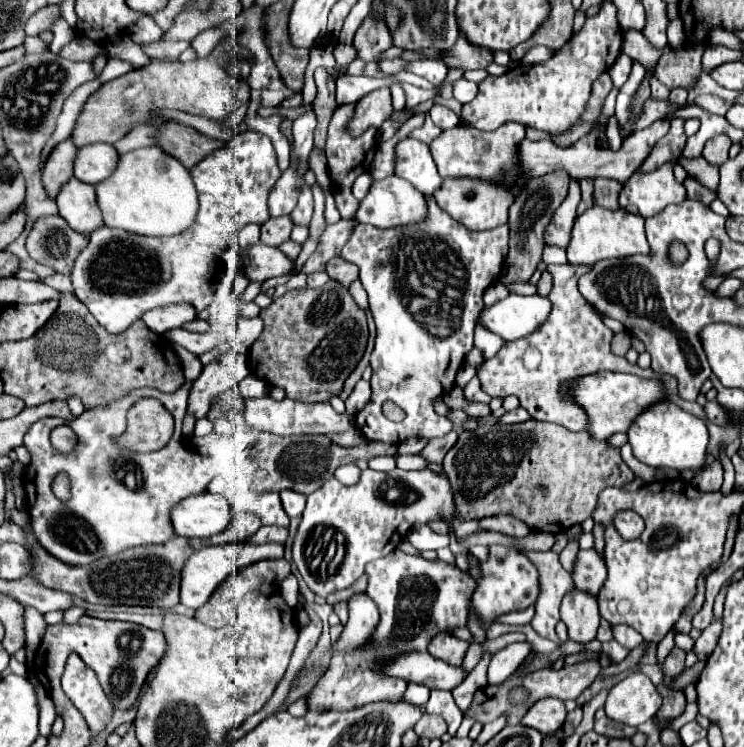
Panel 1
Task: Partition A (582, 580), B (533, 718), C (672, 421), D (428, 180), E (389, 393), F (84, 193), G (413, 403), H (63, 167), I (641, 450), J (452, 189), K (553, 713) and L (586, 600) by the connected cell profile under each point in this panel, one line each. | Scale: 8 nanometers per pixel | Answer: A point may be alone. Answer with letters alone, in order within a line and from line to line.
A
B K
C I
D
E G
F
H
J
L

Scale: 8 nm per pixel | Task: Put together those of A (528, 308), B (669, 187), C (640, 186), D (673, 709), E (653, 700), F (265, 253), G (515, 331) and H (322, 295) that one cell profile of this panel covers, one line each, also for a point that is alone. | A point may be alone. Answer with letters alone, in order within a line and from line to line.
A G
B C
D
E
F
H

